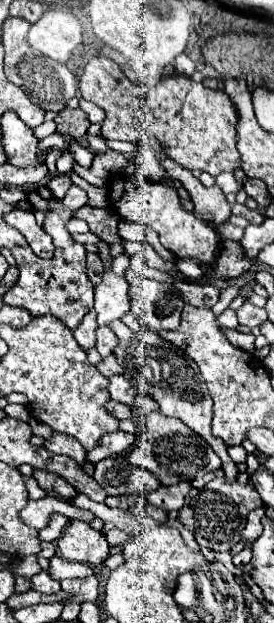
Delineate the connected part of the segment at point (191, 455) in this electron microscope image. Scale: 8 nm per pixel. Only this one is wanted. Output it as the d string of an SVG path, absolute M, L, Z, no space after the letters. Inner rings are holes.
M140 392L134 400L134 408L138 408L144 416L144 438L128 454L128 462L148 470L164 486L172 486L184 480L196 480L220 468L220 458L214 454L210 444L206 444L206 440L202 440L194 430L190 430L182 420L162 416L152 396Z

